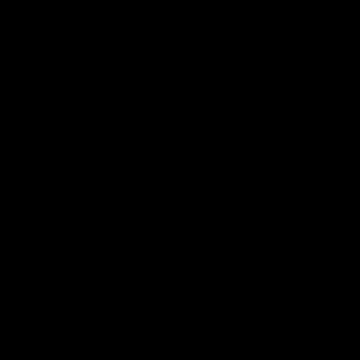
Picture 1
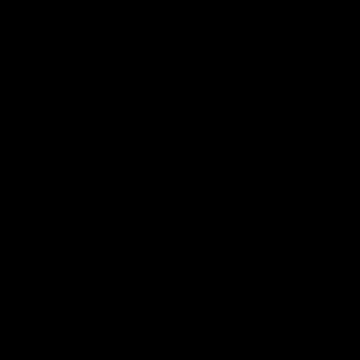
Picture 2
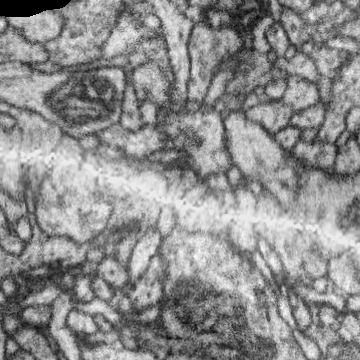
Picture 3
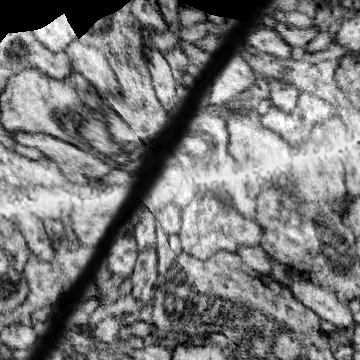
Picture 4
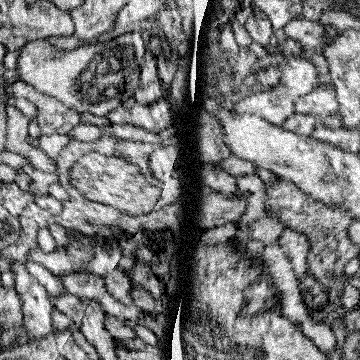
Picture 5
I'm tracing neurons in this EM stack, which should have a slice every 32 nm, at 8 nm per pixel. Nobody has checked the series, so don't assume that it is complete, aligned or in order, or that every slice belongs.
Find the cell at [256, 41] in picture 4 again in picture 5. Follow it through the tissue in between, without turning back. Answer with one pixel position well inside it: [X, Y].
[259, 29]

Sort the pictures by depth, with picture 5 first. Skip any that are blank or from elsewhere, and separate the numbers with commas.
5, 3, 4

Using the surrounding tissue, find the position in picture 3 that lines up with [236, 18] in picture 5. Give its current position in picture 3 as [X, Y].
[259, 27]

